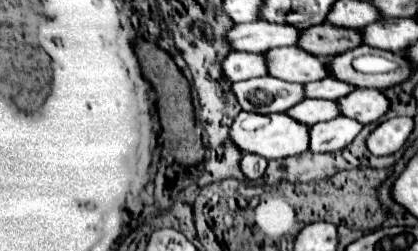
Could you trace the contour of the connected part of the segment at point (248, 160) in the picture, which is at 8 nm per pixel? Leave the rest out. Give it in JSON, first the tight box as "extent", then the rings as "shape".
{"extent":[241,154,267,180],"shape":[[[243,154],[241,156],[241,170],[249,180],[257,180],[263,176],[267,166],[267,160],[257,156],[257,154]]]}

